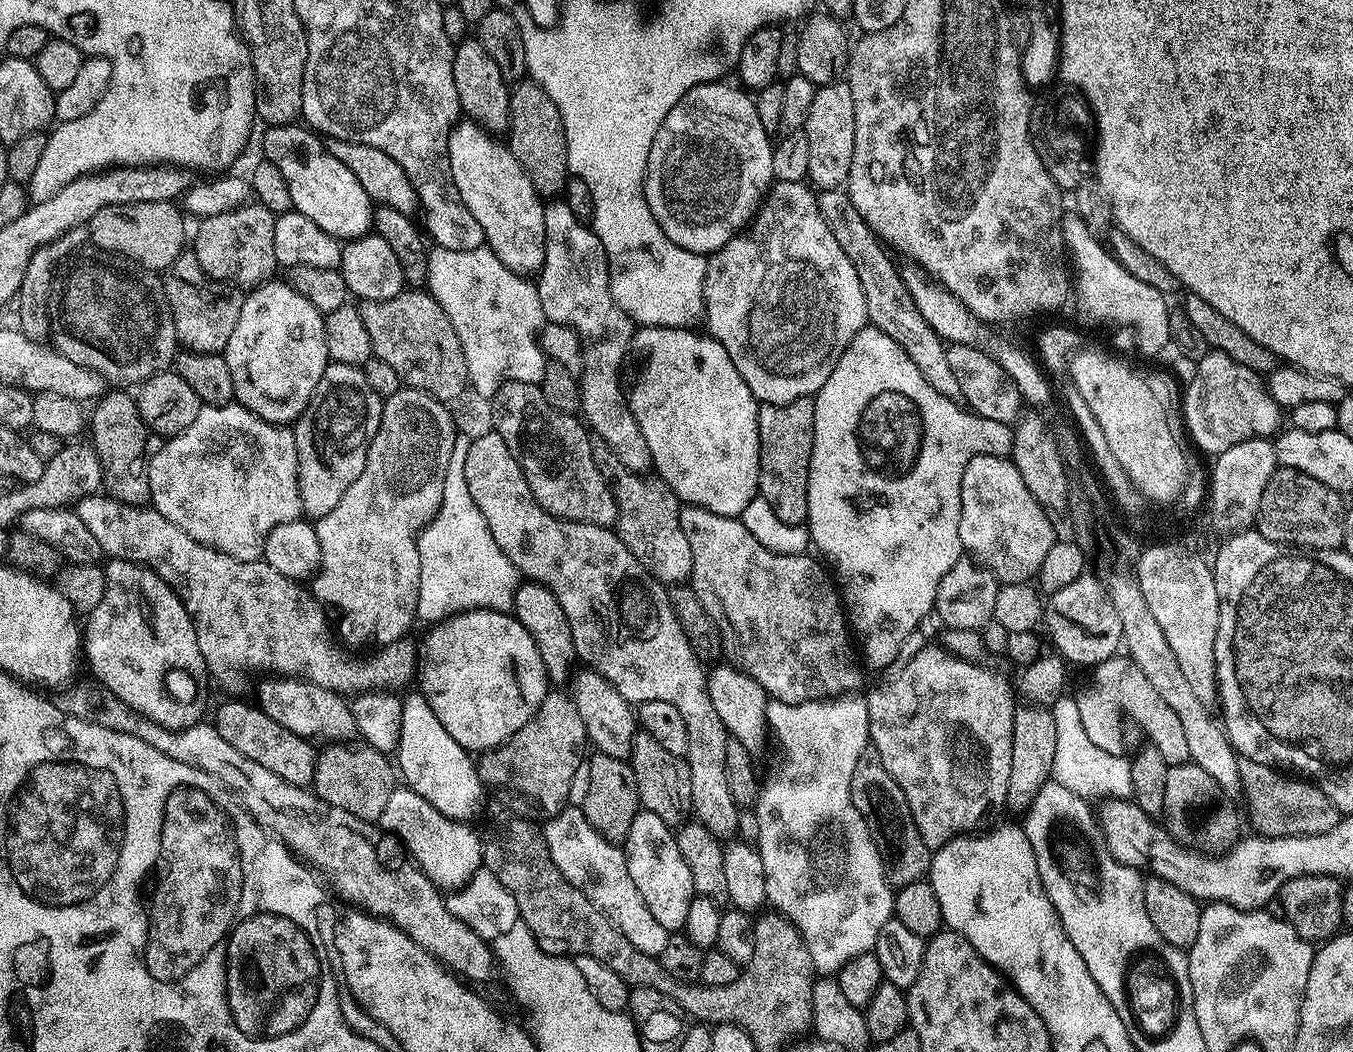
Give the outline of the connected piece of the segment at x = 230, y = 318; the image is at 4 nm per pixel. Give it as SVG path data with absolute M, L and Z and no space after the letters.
M191 250L181 254L163 273L162 279L170 314L174 318L177 341L183 347L185 344L188 347L185 349L192 354L223 353L226 342L230 342L230 334L234 334L234 326L242 310L244 296L241 289L217 282L206 275L195 252Z

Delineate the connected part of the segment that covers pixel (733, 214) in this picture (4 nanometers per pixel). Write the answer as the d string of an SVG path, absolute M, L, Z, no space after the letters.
M713 82L694 86L662 118L650 158L646 162L644 193L650 214L662 226L662 234L682 250L707 257L718 251L730 238L744 231L760 209L768 189L772 187L772 145L770 133L758 122L756 101L735 83Z

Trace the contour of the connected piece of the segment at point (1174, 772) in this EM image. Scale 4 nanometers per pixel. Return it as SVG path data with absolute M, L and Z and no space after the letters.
M1191 762L1174 764L1166 774L1166 806L1162 824L1189 852L1199 852L1209 858L1223 856L1242 838L1242 812L1238 804L1236 809L1235 803L1237 801L1224 793L1222 786L1218 786L1202 766Z

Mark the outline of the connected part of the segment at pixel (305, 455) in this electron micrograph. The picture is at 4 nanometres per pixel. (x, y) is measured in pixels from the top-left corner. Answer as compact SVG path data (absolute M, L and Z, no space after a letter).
M329 362L306 410L294 424L300 510L305 517L318 521L330 514L342 494L350 490L350 482L362 474L368 441L378 430L383 409L384 400L370 390L361 369Z

